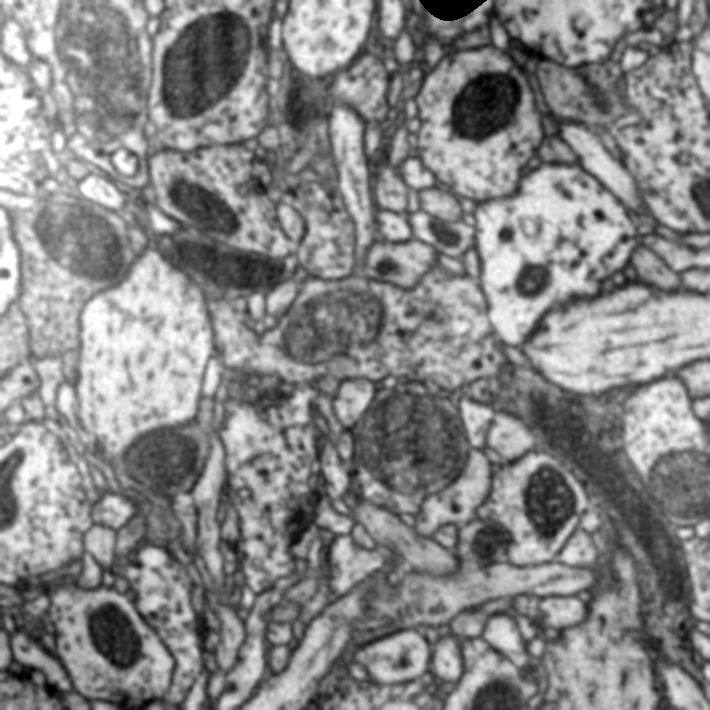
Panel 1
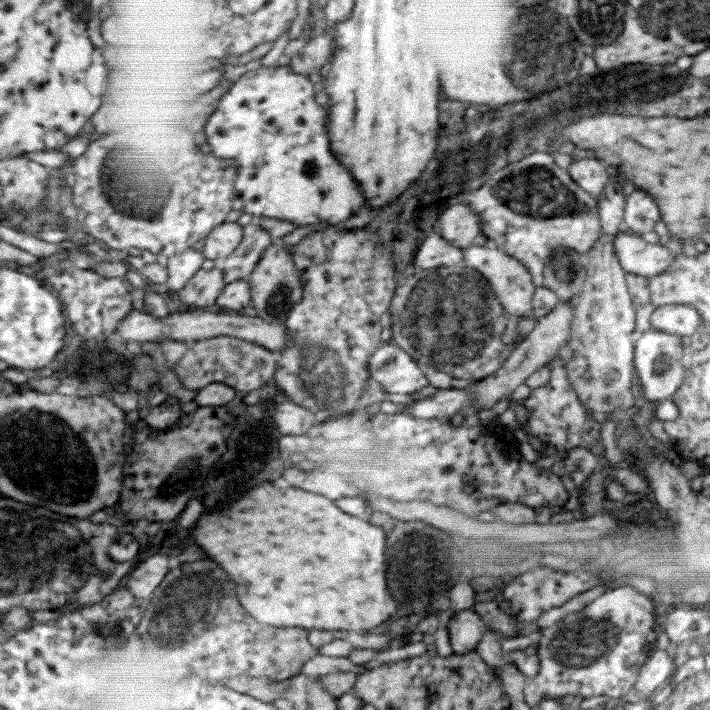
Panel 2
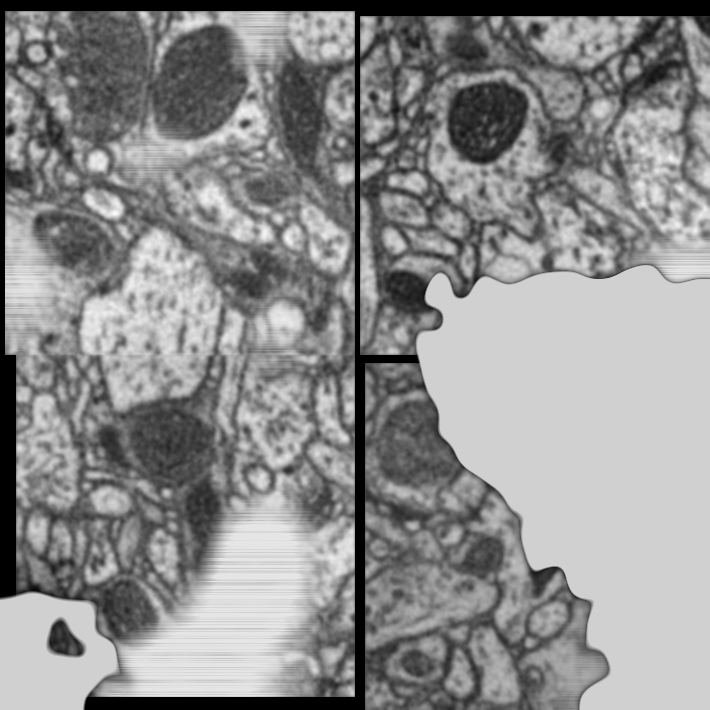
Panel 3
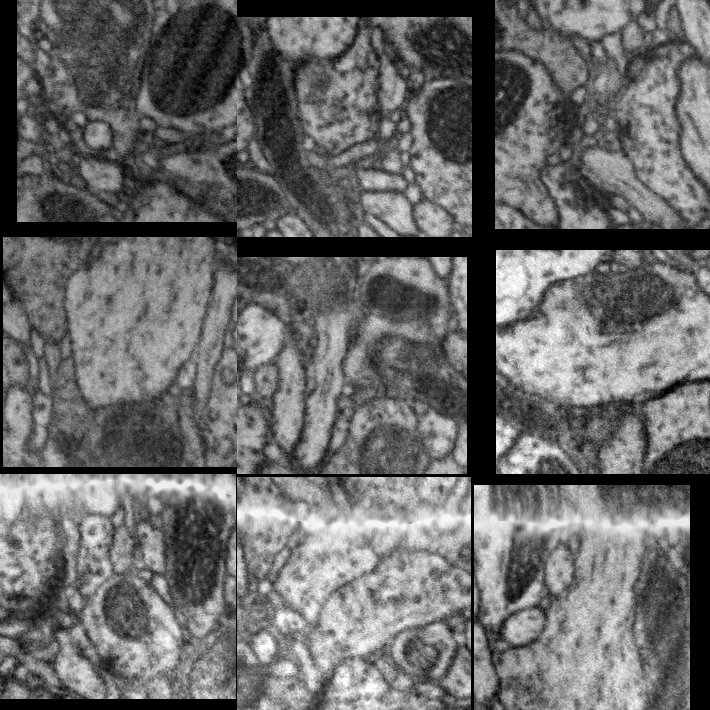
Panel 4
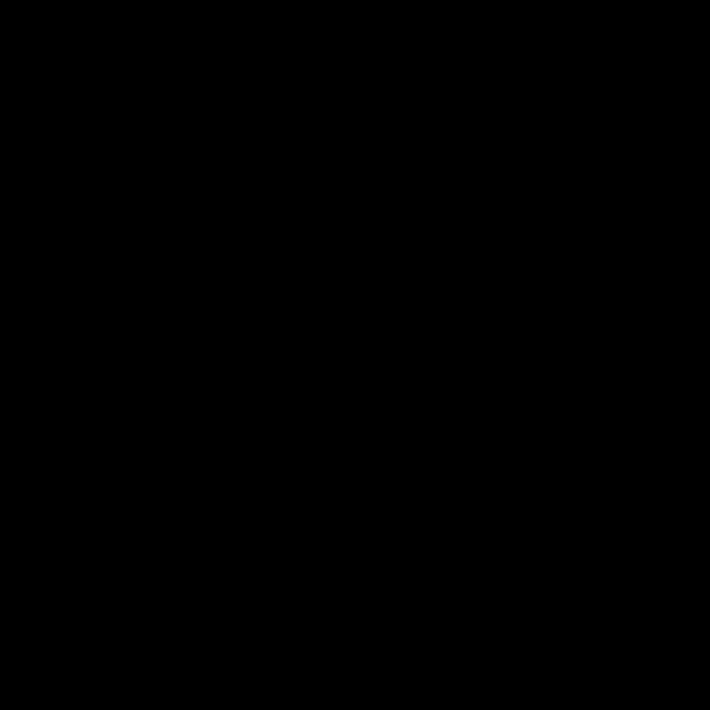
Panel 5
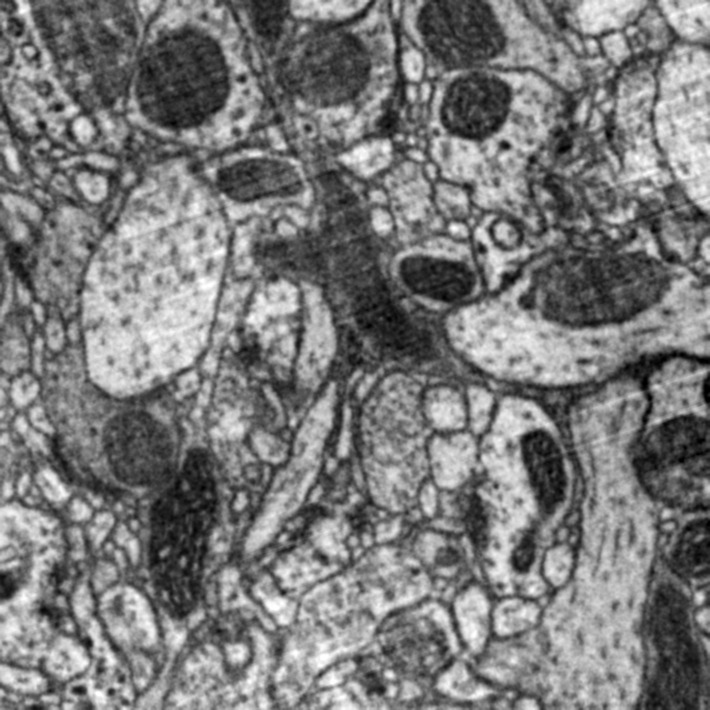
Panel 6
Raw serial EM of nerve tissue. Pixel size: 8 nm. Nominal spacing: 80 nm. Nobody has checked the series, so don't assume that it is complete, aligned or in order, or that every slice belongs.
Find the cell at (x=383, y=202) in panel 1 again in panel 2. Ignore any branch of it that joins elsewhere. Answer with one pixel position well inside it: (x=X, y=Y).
(x=204, y=288)

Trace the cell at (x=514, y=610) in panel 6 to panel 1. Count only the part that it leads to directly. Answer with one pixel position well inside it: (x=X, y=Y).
(x=557, y=612)

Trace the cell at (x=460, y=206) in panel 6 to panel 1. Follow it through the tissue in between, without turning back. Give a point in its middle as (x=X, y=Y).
(x=435, y=202)

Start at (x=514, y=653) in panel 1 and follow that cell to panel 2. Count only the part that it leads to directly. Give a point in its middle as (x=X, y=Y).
(x=637, y=257)

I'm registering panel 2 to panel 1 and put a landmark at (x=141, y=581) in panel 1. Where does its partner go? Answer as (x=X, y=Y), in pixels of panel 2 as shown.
(x=538, y=607)

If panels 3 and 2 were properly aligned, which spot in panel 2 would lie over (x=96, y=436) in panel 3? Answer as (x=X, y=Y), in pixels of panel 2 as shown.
(x=397, y=643)

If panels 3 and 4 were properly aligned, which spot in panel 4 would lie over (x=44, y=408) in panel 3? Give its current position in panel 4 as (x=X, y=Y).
(x=18, y=414)

